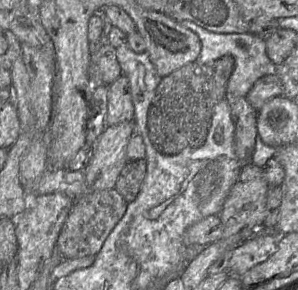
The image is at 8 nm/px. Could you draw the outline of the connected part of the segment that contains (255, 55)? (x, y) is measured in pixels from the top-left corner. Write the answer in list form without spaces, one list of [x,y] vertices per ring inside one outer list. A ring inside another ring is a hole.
[[[183,20],[180,24],[194,32],[201,41],[201,51],[196,60],[197,64],[211,65],[227,55],[235,59],[234,69],[227,84],[226,95],[245,97],[256,81],[265,75],[276,72],[276,66],[267,55],[264,39],[251,33],[215,33],[188,20]]]

